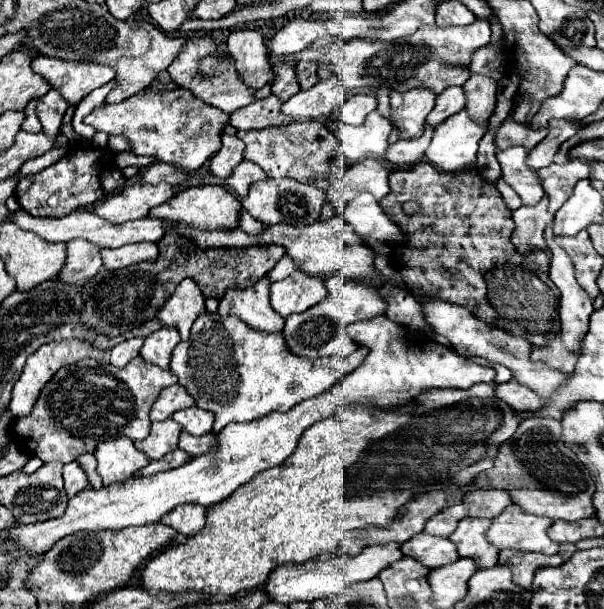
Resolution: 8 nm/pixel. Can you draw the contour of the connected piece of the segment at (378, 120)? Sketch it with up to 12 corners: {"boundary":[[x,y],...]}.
{"boundary":[[373,111],[361,127],[337,129],[351,163],[381,159],[393,125]]}

